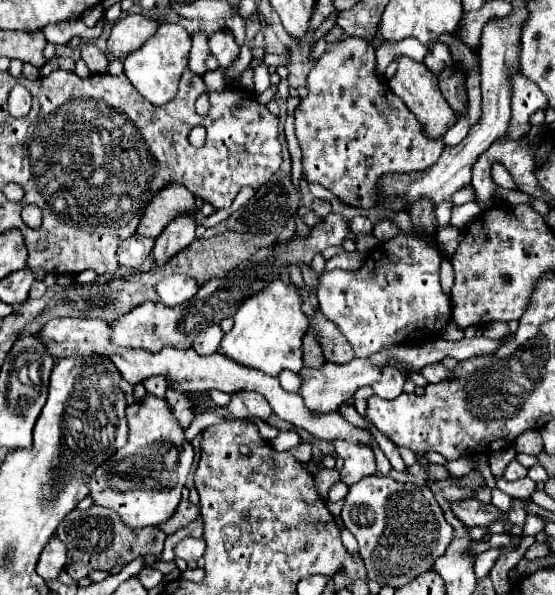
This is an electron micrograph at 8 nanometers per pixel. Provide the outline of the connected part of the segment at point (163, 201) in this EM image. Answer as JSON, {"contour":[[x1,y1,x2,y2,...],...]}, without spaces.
{"contour":[[168,185,168,189,160,189,160,193,148,203,136,233,142,237,158,237,162,229,180,213,198,213,194,195,182,185]]}

